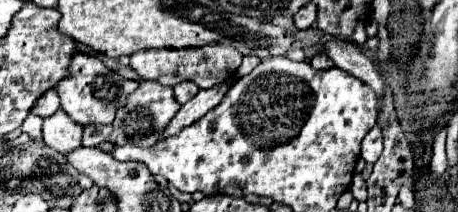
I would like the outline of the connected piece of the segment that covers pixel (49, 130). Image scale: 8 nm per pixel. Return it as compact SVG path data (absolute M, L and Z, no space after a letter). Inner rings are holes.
M64 110L44 118L44 142L58 152L70 152L82 142L82 126L72 122Z

